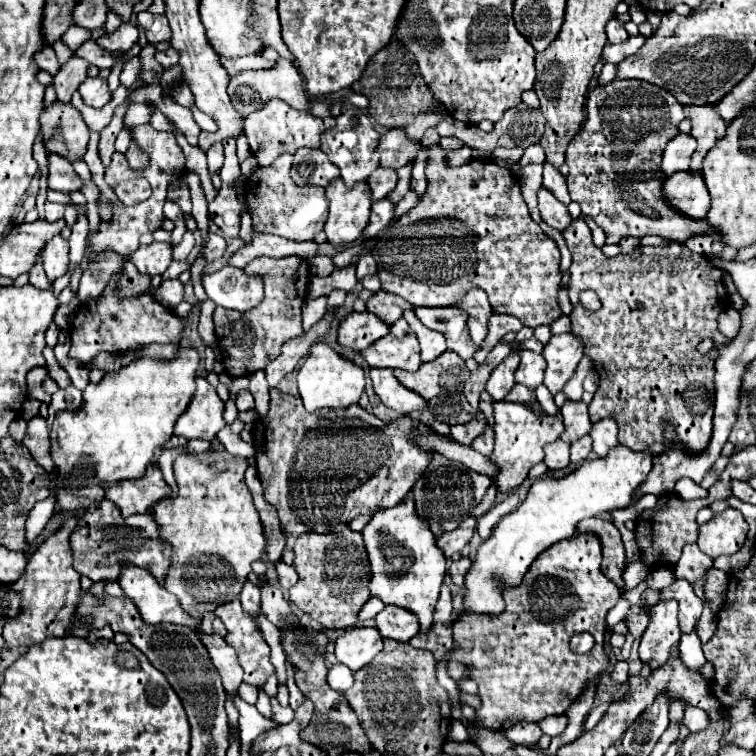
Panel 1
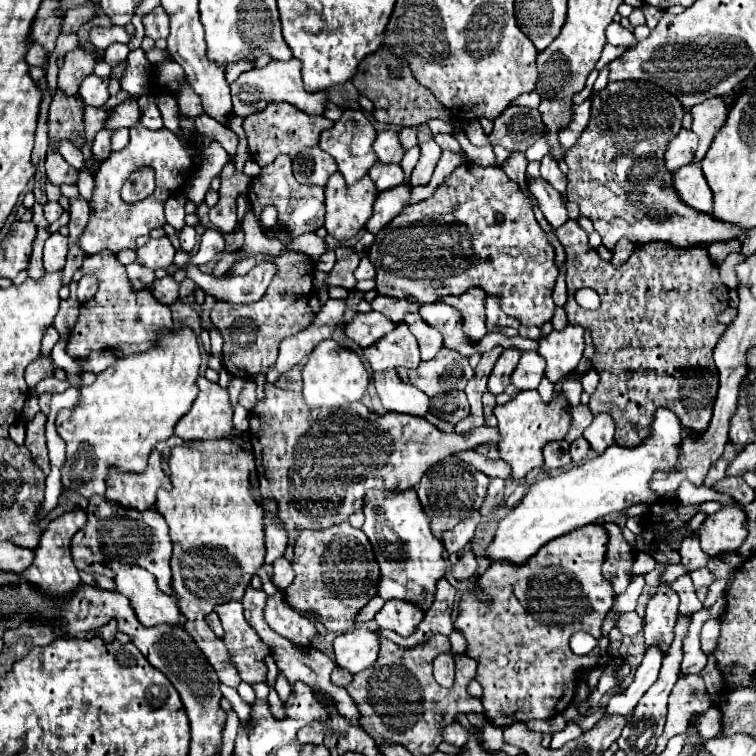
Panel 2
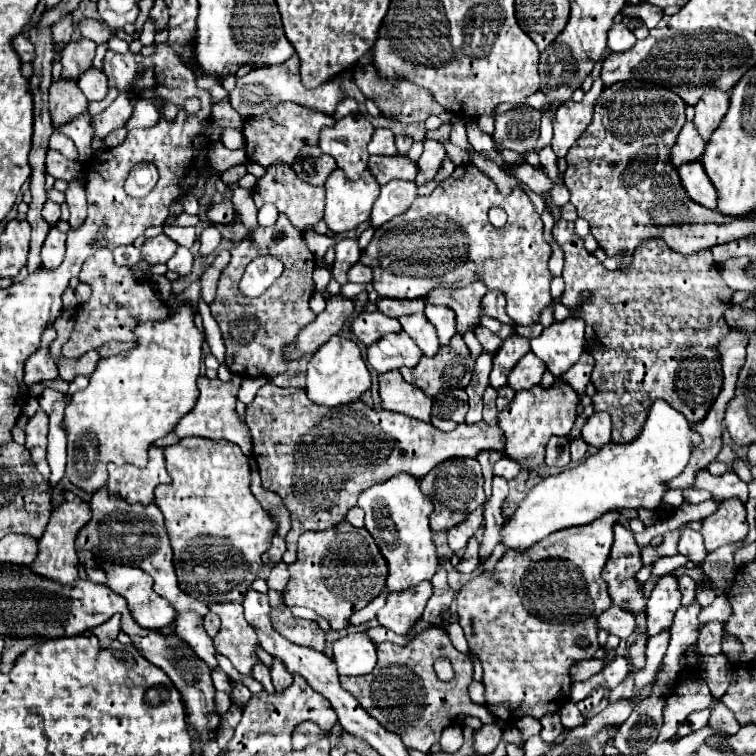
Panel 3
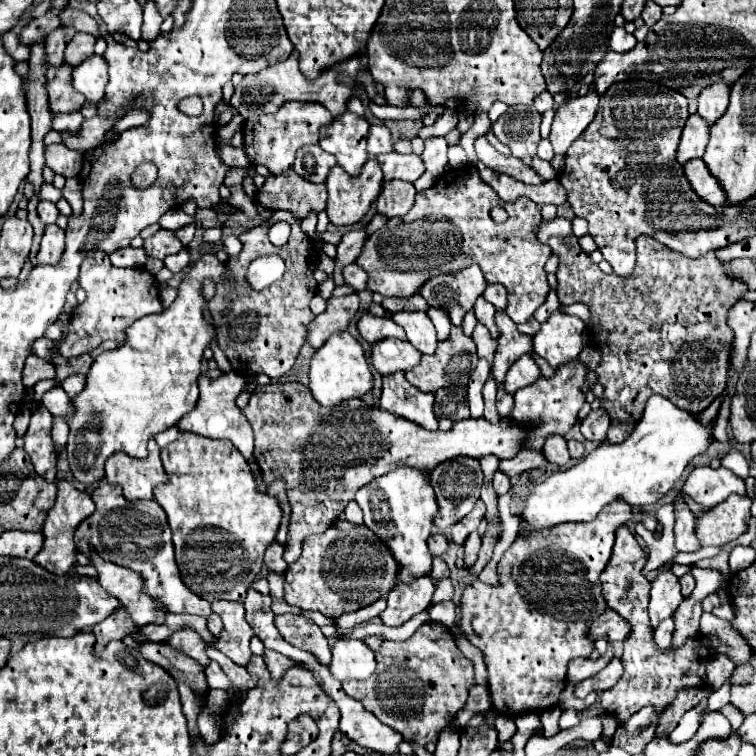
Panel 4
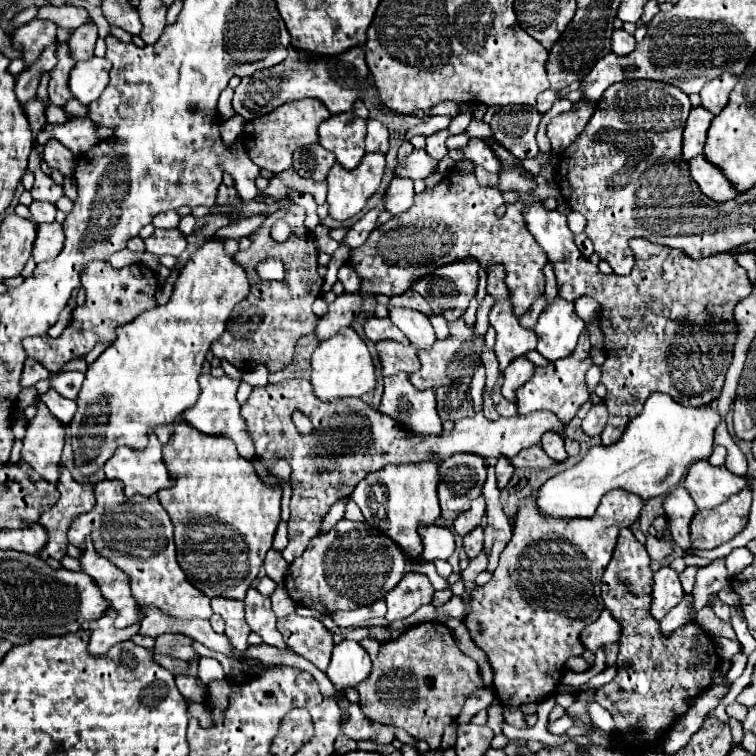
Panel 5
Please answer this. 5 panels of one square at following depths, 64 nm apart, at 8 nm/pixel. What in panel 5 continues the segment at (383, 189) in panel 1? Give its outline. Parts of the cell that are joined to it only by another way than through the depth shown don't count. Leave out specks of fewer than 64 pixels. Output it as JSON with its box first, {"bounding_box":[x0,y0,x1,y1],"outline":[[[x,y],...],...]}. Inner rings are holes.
{"bounding_box":[394,150,440,180],"outline":[[[414,150],[400,166],[394,168],[394,174],[402,178],[418,180],[418,178],[426,178],[428,174],[432,174],[438,168],[438,164],[440,162],[436,162],[434,158],[428,158],[426,150]]]}

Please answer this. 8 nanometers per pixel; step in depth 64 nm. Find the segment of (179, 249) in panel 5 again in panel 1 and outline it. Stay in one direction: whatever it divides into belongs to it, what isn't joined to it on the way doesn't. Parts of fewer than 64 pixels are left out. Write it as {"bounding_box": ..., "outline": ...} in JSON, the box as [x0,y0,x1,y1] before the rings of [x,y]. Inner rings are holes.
{"bounding_box":[130,242,172,276],"outline":[[[152,242],[148,246],[140,246],[130,260],[136,264],[140,272],[148,272],[150,276],[162,274],[172,264],[172,246],[166,242]]]}

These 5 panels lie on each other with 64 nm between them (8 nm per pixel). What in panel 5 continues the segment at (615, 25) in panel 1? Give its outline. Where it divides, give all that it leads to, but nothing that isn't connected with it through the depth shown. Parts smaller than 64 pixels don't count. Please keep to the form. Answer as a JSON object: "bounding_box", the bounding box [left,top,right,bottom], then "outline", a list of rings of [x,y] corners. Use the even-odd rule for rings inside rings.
{"bounding_box":[612,30,636,56],"outline":[[[614,30],[612,34],[612,52],[618,56],[628,56],[636,48],[636,40],[626,30]]]}

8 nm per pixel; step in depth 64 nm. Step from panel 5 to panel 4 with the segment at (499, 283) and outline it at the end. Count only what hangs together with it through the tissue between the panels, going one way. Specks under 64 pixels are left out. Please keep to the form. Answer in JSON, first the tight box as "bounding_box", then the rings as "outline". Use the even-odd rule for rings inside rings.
{"bounding_box":[484,284,506,310],"outline":[[[488,284],[486,290],[484,290],[484,298],[488,302],[492,302],[498,310],[500,308],[506,308],[506,290],[502,286],[496,286],[496,284]]]}

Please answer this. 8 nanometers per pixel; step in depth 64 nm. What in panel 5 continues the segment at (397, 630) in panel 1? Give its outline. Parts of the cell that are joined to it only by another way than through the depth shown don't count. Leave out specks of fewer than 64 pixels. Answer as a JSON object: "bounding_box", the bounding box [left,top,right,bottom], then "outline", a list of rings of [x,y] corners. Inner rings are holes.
{"bounding_box":[386,572,434,622],"outline":[[[414,572],[404,574],[398,586],[386,594],[386,604],[388,604],[386,620],[392,622],[410,616],[422,604],[430,604],[432,596],[434,596],[434,588],[426,574],[414,574]]]}

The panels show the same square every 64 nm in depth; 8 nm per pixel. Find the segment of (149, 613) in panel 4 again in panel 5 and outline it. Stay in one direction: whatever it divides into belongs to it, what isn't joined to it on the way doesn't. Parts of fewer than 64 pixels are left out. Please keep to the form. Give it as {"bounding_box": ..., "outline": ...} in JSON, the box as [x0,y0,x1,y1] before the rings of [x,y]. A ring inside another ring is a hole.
{"bounding_box":[78,540,142,628],"outline":[[[86,540],[86,548],[82,550],[78,562],[82,566],[82,572],[96,582],[104,598],[116,610],[116,628],[126,628],[134,622],[140,622],[142,616],[138,612],[138,602],[130,594],[128,576],[118,570],[110,560],[100,556],[90,540]]]}

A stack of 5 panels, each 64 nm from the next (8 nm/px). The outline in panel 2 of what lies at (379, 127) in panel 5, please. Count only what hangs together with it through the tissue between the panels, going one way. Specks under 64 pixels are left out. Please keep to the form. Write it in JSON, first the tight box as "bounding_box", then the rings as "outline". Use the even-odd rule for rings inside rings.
{"bounding_box":[374,130,406,162],"outline":[[[386,130],[386,132],[378,132],[374,142],[374,152],[382,162],[400,162],[406,150],[398,142],[398,132]]]}

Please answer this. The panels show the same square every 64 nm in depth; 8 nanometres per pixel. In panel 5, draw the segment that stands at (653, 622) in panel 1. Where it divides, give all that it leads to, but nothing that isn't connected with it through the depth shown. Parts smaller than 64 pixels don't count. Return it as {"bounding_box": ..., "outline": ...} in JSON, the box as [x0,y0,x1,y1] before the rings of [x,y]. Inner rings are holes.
{"bounding_box":[652,566,682,620],"outline":[[[662,566],[654,574],[654,590],[652,590],[652,616],[662,620],[680,600],[682,600],[682,586],[678,580],[678,572],[670,566]]]}

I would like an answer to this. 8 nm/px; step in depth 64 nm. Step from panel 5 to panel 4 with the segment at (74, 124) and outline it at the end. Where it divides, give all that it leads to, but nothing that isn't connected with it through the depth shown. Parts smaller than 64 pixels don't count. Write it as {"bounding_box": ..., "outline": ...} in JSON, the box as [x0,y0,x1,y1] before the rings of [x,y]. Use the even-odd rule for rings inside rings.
{"bounding_box":[60,116,114,152],"outline":[[[94,116],[94,118],[86,118],[76,134],[60,132],[60,136],[62,136],[66,148],[72,148],[76,152],[86,152],[86,150],[92,150],[102,144],[102,138],[108,130],[112,130],[112,124],[114,122]]]}

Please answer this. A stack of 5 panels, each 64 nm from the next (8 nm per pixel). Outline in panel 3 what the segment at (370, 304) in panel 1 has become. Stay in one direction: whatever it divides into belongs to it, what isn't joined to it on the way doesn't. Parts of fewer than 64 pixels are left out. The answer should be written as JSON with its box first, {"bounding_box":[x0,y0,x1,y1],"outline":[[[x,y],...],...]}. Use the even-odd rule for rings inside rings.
{"bounding_box":[376,298,424,318],"outline":[[[378,298],[376,302],[378,310],[390,318],[400,318],[404,314],[416,314],[416,312],[424,312],[424,300],[416,298],[412,302],[400,302],[396,298]]]}

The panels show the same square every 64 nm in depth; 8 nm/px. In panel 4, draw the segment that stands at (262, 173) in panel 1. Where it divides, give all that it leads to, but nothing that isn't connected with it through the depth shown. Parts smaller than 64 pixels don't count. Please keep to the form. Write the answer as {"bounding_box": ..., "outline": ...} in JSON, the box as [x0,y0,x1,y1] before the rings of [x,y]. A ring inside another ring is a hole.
{"bounding_box":[256,170,326,212],"outline":[[[286,170],[284,174],[270,174],[264,186],[256,194],[258,204],[272,210],[290,210],[294,212],[294,204],[300,210],[324,210],[326,206],[326,190],[324,184],[312,184],[294,170]]]}

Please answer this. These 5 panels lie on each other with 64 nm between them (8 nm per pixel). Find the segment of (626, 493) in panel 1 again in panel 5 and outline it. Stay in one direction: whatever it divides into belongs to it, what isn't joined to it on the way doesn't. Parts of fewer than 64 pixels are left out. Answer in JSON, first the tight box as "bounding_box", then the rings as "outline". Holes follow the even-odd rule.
{"bounding_box":[538,392,722,518],"outline":[[[652,392],[644,402],[644,410],[624,430],[622,438],[610,446],[594,446],[572,468],[546,480],[538,490],[538,508],[546,516],[590,518],[594,516],[600,498],[614,488],[622,488],[648,500],[676,488],[686,468],[714,450],[714,432],[722,416],[714,406],[690,408],[676,402],[672,396]]]}

